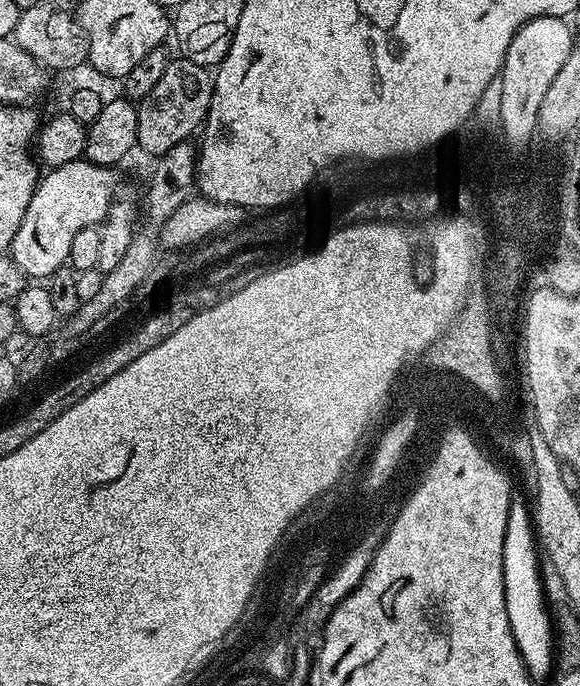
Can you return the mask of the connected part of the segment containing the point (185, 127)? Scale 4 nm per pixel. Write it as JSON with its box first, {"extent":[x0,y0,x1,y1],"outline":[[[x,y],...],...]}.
{"extent":[138,58,214,158],"outline":[[[183,58],[169,59],[162,78],[155,83],[150,93],[139,101],[138,138],[139,151],[149,152],[152,158],[158,158],[178,146],[178,142],[189,139],[203,125],[208,116],[208,107],[212,101],[212,82],[214,76],[205,65],[195,64]]]}

